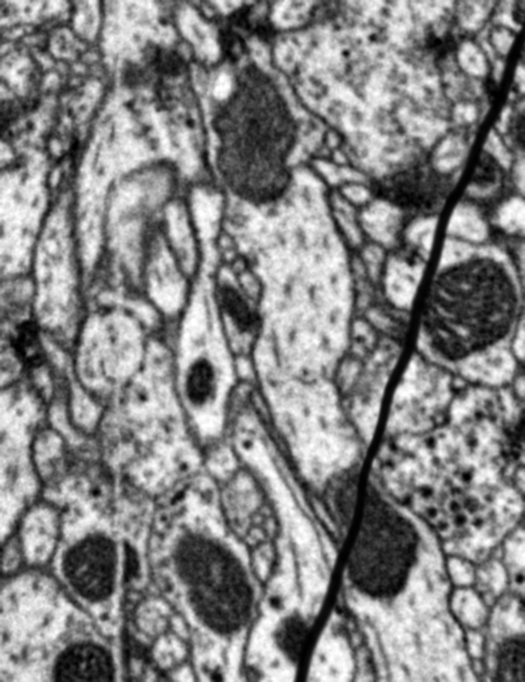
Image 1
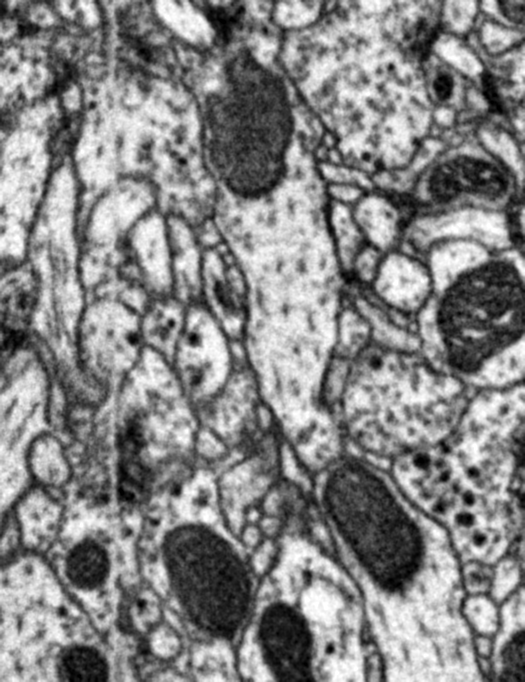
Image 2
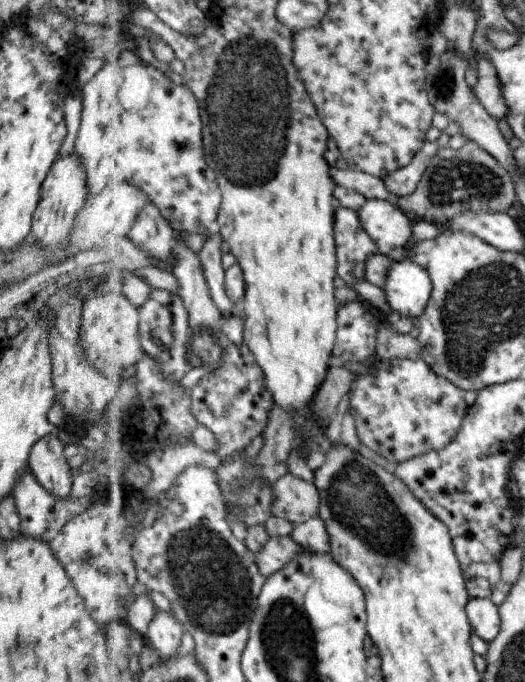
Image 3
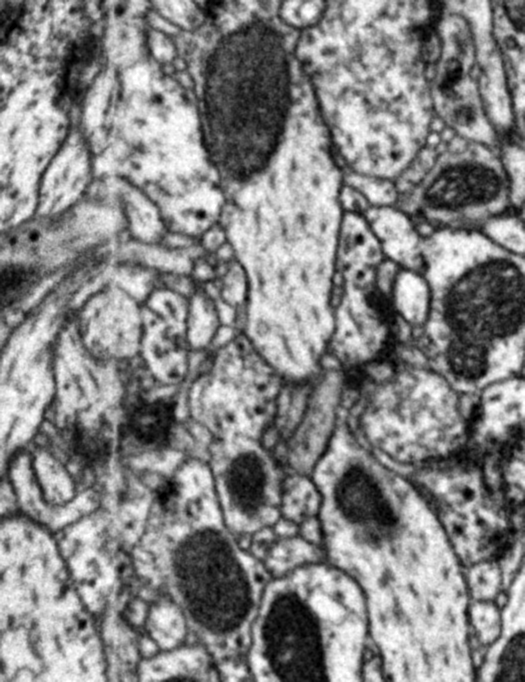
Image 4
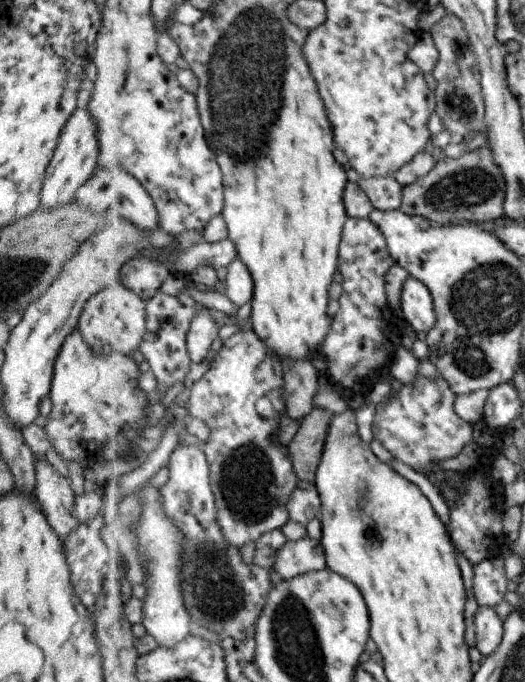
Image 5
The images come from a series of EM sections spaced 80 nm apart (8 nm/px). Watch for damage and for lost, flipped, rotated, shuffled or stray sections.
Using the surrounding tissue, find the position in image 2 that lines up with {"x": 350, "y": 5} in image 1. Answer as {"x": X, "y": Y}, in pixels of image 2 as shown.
{"x": 347, "y": 4}

